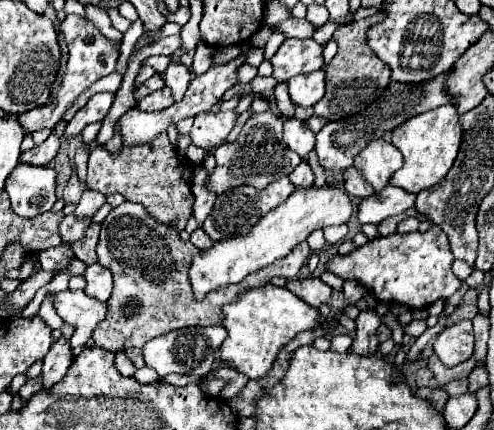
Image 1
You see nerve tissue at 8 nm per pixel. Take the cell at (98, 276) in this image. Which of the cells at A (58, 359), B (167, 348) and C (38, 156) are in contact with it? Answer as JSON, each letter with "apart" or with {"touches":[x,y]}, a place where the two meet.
{"A":"apart","B":"apart","C":"apart"}

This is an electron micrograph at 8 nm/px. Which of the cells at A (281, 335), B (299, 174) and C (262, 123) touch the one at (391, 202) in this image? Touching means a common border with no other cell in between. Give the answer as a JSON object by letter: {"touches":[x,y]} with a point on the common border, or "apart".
{"A":"apart","B":"apart","C":"apart"}

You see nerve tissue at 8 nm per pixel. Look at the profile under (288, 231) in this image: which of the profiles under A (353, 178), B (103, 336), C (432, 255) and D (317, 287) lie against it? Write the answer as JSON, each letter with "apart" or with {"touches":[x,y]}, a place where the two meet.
{"A":{"touches":[346,193]},"B":{"touches":[232,283]},"C":"apart","D":"apart"}

